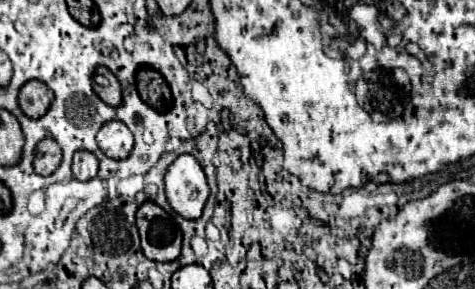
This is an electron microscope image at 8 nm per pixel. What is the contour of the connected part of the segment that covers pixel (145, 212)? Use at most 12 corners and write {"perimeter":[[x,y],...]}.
{"perimeter":[[157,204],[137,212],[143,254],[173,262],[181,230]]}

